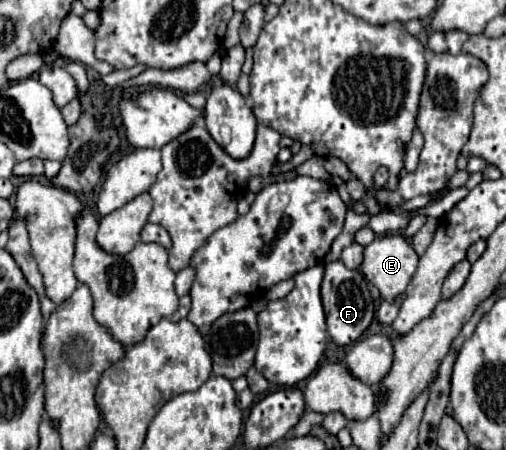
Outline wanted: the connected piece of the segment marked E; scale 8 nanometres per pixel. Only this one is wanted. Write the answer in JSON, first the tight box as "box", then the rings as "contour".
{"box":[361,234,419,302],"contour":[[[391,234],[391,236],[375,236],[375,240],[365,248],[365,260],[361,266],[361,272],[365,278],[379,288],[381,298],[387,302],[395,302],[397,296],[401,296],[413,278],[417,270],[419,256],[415,254],[413,246],[401,236],[401,234]]]}

